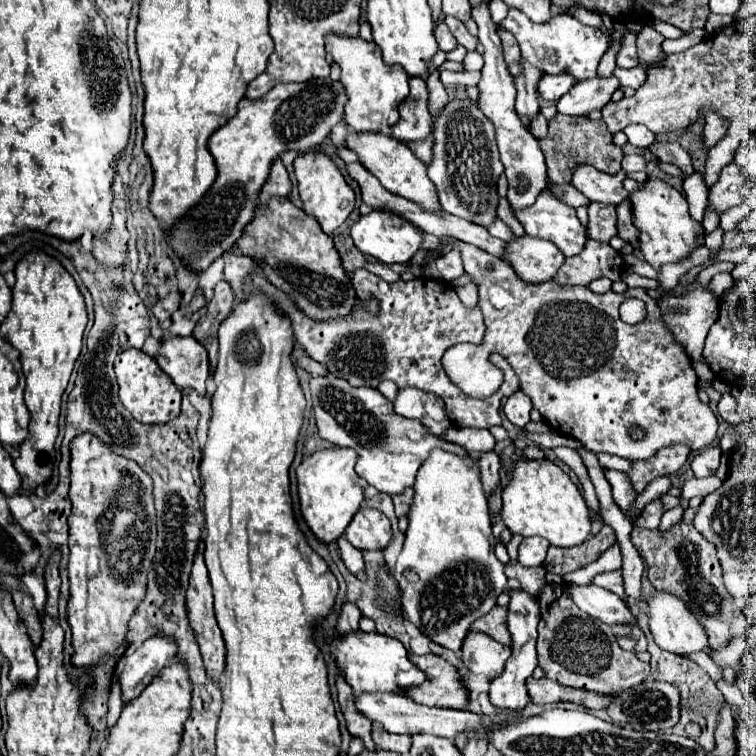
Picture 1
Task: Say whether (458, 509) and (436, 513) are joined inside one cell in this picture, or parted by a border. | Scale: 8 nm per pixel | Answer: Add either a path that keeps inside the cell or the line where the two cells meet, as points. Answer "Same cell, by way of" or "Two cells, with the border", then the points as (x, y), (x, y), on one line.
Same cell, by way of (449, 504)

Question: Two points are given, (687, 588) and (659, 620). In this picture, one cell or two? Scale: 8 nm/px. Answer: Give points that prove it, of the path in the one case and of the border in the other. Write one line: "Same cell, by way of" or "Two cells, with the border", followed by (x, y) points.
Two cells, with the border (655, 591), (667, 592), (682, 599), (687, 609), (694, 614), (706, 631), (709, 638), (709, 649)

